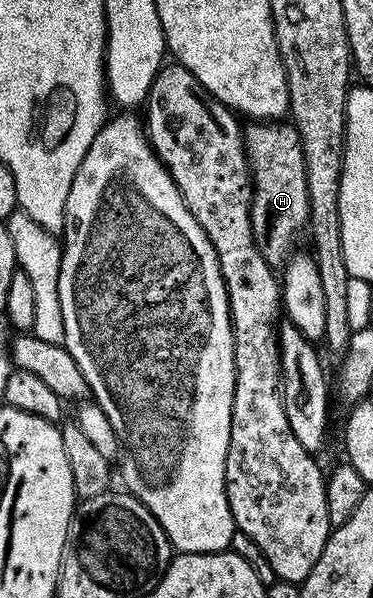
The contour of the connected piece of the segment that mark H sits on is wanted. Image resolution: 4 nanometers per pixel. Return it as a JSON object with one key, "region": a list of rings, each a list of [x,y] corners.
{"region":[[[254,120],[249,125],[244,130],[244,141],[252,179],[250,219],[254,245],[270,267],[278,268],[291,257],[298,233],[301,230],[303,233],[310,225],[304,148],[300,144],[300,132],[296,132],[296,128],[289,121]]]}

